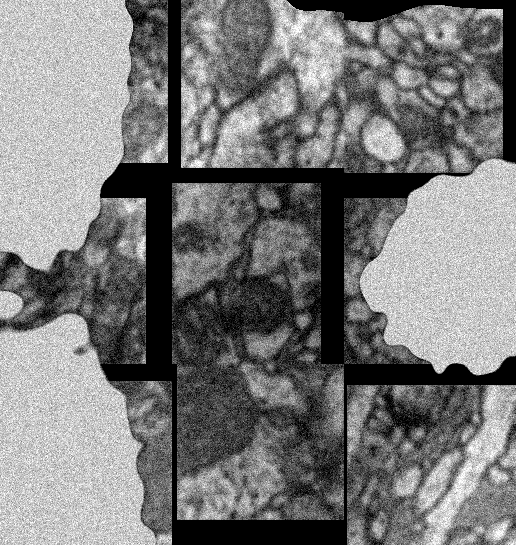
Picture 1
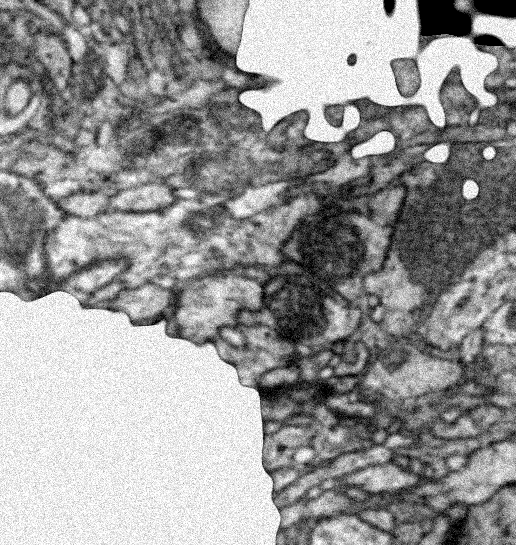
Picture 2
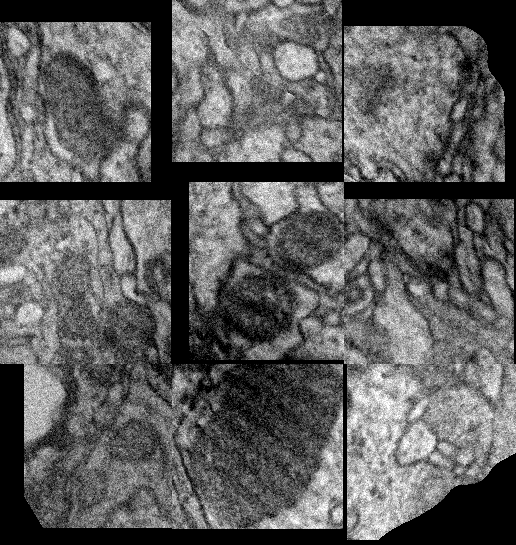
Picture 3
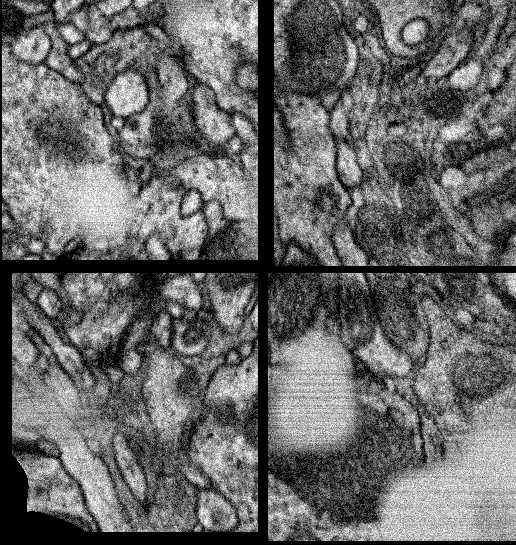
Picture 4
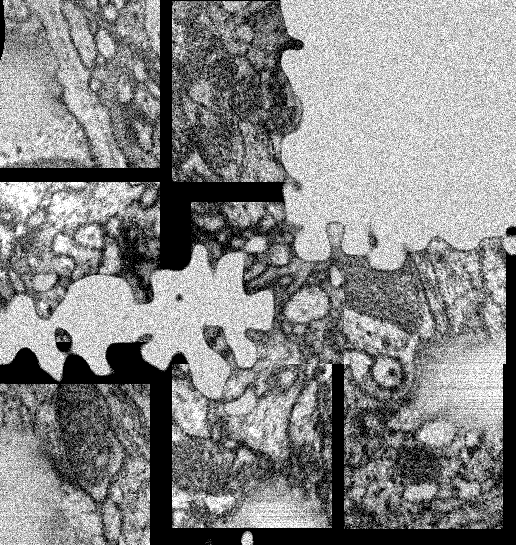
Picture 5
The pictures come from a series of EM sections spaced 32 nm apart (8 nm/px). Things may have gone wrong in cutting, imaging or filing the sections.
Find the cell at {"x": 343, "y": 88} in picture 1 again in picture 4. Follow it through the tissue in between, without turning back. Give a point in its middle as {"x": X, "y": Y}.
{"x": 172, "y": 77}

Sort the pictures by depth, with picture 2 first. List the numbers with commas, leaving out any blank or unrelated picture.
2, 4, 3, 5, 1

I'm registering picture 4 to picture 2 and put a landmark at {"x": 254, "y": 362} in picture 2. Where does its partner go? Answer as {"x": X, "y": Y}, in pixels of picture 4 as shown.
{"x": 171, "y": 229}

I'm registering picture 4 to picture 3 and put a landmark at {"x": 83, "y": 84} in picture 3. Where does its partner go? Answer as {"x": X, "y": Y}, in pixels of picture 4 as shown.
{"x": 300, "y": 28}

